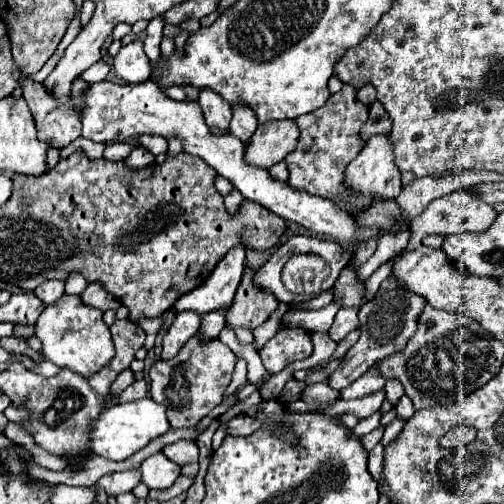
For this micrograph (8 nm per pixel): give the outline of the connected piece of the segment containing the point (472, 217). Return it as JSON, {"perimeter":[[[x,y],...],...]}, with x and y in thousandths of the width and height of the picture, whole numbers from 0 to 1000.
{"perimeter":[[[909,377],[893,389],[877,389],[861,401],[849,405],[849,413],[825,429],[825,437],[817,437],[813,444],[813,456],[817,456],[817,468],[813,468],[813,484],[806,496],[825,496],[833,484],[837,484],[837,472],[849,468],[849,464],[877,464],[877,468],[889,468],[889,464],[909,464],[909,460],[960,460],[976,448],[976,440],[984,437],[984,417],[968,405],[960,405],[944,385],[937,381],[925,381],[925,377]]]}

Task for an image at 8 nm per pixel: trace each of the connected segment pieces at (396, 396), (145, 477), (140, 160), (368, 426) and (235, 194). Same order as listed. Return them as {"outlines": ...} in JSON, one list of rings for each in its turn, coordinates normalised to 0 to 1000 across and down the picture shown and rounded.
{"outlines":[[[[766,754],[766,794],[778,798],[778,806],[786,806],[794,798],[794,790],[802,786],[802,774],[798,774],[798,762],[790,754]]],[[[310,897],[282,913],[278,937],[282,937],[282,956],[294,968],[333,968],[357,944],[357,925],[333,913],[321,897]]],[[[266,290],[266,298],[250,313],[250,333],[254,337],[278,337],[278,333],[290,333],[298,325],[306,325],[306,310],[294,298],[286,298],[282,290]]],[[[750,813],[738,821],[738,825],[714,833],[712,839],[694,855],[694,863],[698,867],[718,869],[732,861],[752,845],[756,827],[758,821],[754,819],[754,813]]],[[[460,377],[456,385],[448,385],[444,389],[444,405],[448,405],[448,413],[452,413],[452,421],[456,425],[464,425],[468,417],[472,417],[472,409],[476,409],[476,401],[480,401],[484,393],[476,389],[476,381],[472,377]]]]}

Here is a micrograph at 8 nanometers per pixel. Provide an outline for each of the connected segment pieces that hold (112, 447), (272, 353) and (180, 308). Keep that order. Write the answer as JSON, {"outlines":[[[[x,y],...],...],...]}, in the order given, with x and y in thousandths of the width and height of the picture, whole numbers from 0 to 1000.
{"outlines":[[[[278,790],[254,802],[230,802],[226,810],[210,810],[198,817],[187,853],[179,845],[179,897],[214,913],[250,913],[278,889],[286,889],[298,873],[329,861],[333,833],[329,833],[329,810],[321,802],[310,802],[302,790]]],[[[599,651],[556,655],[556,663],[532,675],[528,687],[516,694],[520,722],[540,742],[552,742],[575,718],[611,710],[615,702],[619,702],[619,675],[615,675],[615,663]]],[[[468,488],[460,492],[460,500],[452,500],[437,524],[429,524],[425,540],[413,548],[413,556],[397,567],[397,571],[385,571],[381,579],[365,583],[357,595],[349,595],[349,603],[341,607],[345,619],[369,619],[369,615],[385,615],[393,623],[405,623],[405,619],[421,619],[421,611],[444,611],[444,603],[460,603],[464,595],[464,583],[468,583],[468,571],[480,556],[480,544],[484,544],[484,512],[488,512],[488,500],[484,492]]]]}

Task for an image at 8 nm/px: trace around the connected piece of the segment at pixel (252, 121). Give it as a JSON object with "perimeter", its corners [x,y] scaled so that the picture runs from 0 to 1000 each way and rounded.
{"perimeter":[[[460,214],[460,222],[464,222],[464,230],[460,230],[460,246],[456,246],[456,266],[464,266],[484,286],[492,286],[512,250],[508,234],[500,230],[500,222],[492,222],[492,214]]]}

